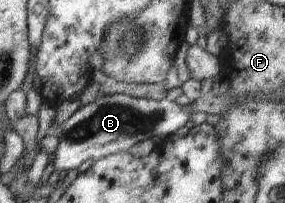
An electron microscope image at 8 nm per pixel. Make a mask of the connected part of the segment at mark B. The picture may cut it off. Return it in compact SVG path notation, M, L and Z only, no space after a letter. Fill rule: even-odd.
M210 92L206 96L192 101L189 106L181 106L175 101L162 99L141 99L116 93L104 95L90 104L79 107L57 130L58 146L55 153L49 155L49 163L53 164L54 170L60 173L62 170L75 170L87 162L97 161L106 156L128 151L134 144L159 137L172 136L187 124L189 116L193 112L205 112L205 114L221 114L231 108L235 98L227 96L223 92L220 96L213 96Z

